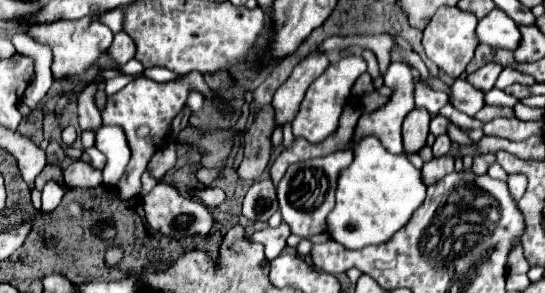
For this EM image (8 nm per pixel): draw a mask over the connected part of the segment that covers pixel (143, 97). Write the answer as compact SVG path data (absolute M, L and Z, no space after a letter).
M190 72L190 80L182 78L182 80L164 82L164 84L158 84L158 82L142 76L108 98L106 108L102 110L102 124L104 126L118 124L126 132L126 140L128 140L128 146L132 152L130 164L126 166L122 180L114 186L120 200L132 200L142 194L141 178L146 170L146 164L148 164L150 156L160 148L160 144L166 144L170 122L186 104L188 90L198 90L200 94L212 98L212 90L206 86L202 74L198 74L198 72Z

